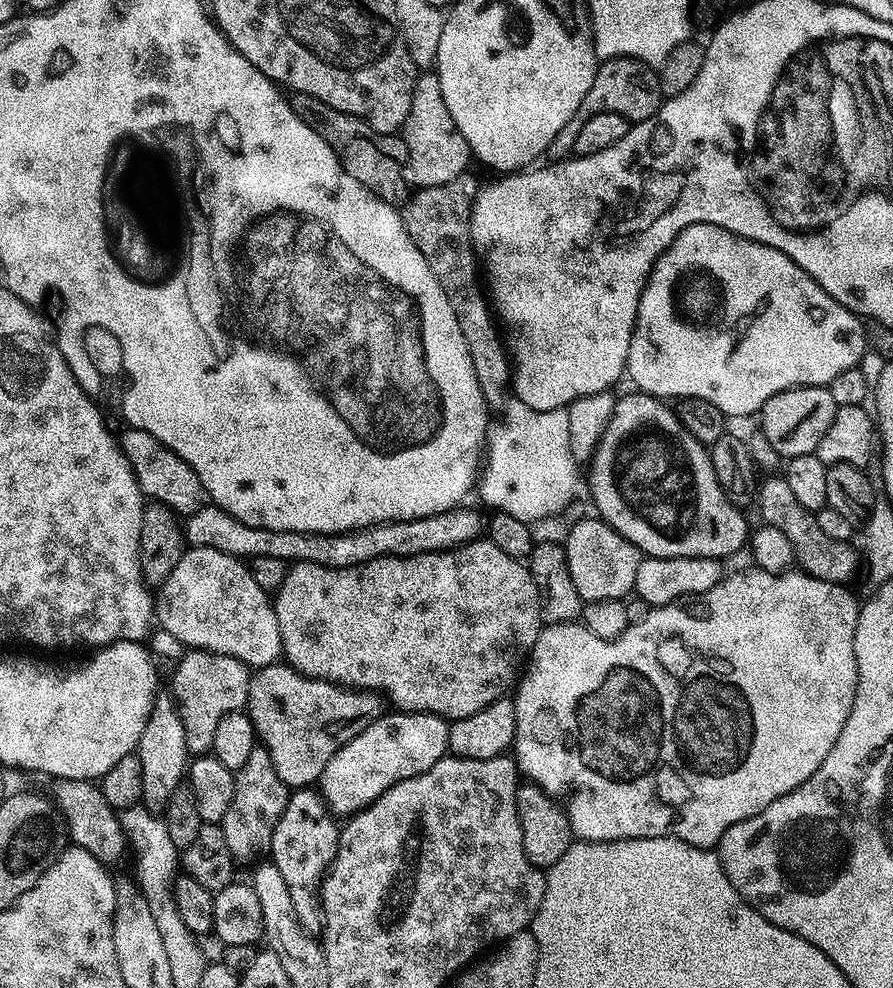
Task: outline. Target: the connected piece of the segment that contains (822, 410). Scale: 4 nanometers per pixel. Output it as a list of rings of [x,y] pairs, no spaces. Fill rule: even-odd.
[[[827,386],[787,388],[771,396],[758,409],[758,428],[765,432],[770,446],[774,446],[780,457],[811,456],[815,453],[818,442],[826,438],[826,430],[830,430],[830,422],[834,422],[836,409]]]

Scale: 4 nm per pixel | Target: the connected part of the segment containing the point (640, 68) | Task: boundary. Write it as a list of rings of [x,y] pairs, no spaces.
[[[615,56],[612,60],[603,61],[597,67],[594,74],[594,82],[586,98],[582,98],[582,106],[574,110],[574,118],[554,134],[554,142],[550,142],[546,156],[549,161],[563,162],[573,155],[572,147],[582,131],[582,126],[594,114],[620,114],[629,122],[649,120],[651,116],[657,115],[662,103],[660,94],[660,77],[649,65],[642,64],[638,60],[630,60],[625,56]]]

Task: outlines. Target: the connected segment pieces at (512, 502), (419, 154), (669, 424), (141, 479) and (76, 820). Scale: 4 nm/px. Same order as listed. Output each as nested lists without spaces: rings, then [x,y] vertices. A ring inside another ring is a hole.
[[[513,399],[503,413],[504,424],[491,429],[486,437],[486,459],[478,476],[478,492],[489,504],[489,509],[510,514],[524,524],[535,525],[535,520],[556,516],[572,500],[576,492],[576,459],[570,454],[570,426],[568,409],[530,410],[521,400]]]
[[[428,70],[417,75],[414,98],[410,102],[410,114],[402,135],[408,151],[408,167],[404,169],[404,177],[409,185],[417,189],[442,186],[461,179],[467,173],[464,171],[473,154],[468,149],[466,138],[462,138],[462,130],[458,130],[454,118],[450,118],[446,98],[442,98],[442,82],[438,82],[435,71]]]
[[[639,390],[633,391],[633,396],[620,396],[613,407],[613,416],[606,426],[604,434],[601,436],[600,445],[596,448],[596,454],[590,462],[592,468],[592,500],[596,503],[599,519],[609,524],[622,538],[626,538],[635,548],[640,549],[645,557],[657,556],[658,558],[686,558],[687,556],[705,556],[720,560],[724,556],[732,556],[740,547],[747,545],[750,540],[750,527],[748,520],[743,516],[741,505],[730,502],[718,486],[718,478],[714,474],[712,457],[709,449],[698,442],[696,438],[689,434],[677,419],[675,411],[671,407],[667,408],[663,399],[647,395]]]
[[[125,427],[124,433],[118,436],[118,447],[121,454],[129,463],[130,470],[136,476],[136,482],[141,492],[149,501],[162,504],[172,511],[177,517],[187,518],[206,504],[206,493],[198,476],[182,458],[170,451],[152,434],[144,430]]]
[[[61,780],[55,786],[56,807],[63,812],[65,820],[68,821],[71,843],[94,854],[94,858],[98,858],[105,866],[118,863],[123,858],[124,851],[129,851],[130,843],[120,825],[117,809],[112,808],[110,802],[106,802],[99,787],[91,780]]]

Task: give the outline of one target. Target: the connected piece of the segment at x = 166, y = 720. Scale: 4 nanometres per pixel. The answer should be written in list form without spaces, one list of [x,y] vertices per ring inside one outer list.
[[[157,695],[152,703],[152,713],[146,722],[146,730],[142,730],[142,738],[138,755],[142,762],[142,801],[144,807],[160,814],[170,802],[170,794],[181,787],[190,763],[190,753],[186,746],[186,730],[182,726],[180,711],[171,695]]]

